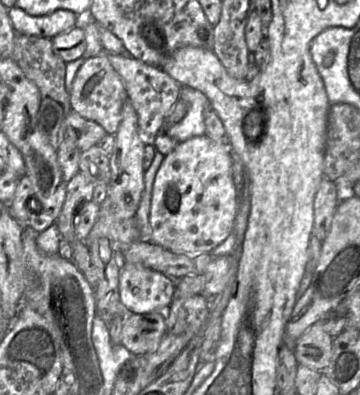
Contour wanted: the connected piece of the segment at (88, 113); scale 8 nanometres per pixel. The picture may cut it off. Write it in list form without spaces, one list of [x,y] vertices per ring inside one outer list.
[[[106,54],[87,58],[79,68],[70,91],[71,108],[84,119],[101,125],[108,134],[118,131],[122,108],[127,99],[127,91],[122,77],[111,65]]]

